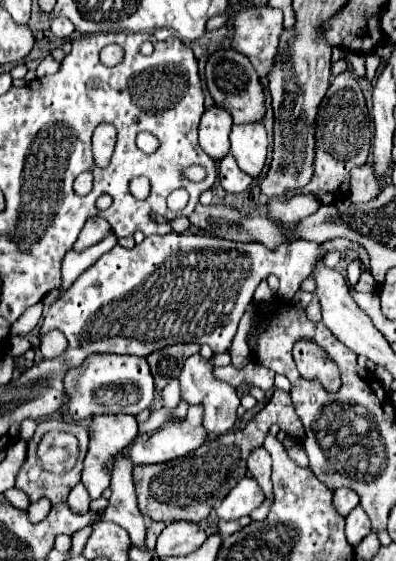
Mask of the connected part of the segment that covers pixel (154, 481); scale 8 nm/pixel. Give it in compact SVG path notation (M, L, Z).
M276 389L268 405L246 425L246 429L220 435L214 441L202 445L196 453L190 453L186 457L156 465L136 465L132 471L132 479L136 485L140 513L148 515L152 521L164 523L200 523L202 519L206 519L212 505L216 505L216 501L220 503L226 493L230 493L230 489L246 475L246 459L254 447L260 447L264 443L264 437L272 423L278 423L286 435L294 435L296 439L304 437L304 427L300 419L296 419L290 395L286 391Z

